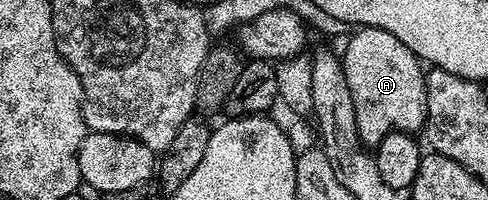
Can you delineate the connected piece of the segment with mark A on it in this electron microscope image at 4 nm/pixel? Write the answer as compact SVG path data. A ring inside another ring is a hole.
M360 28L348 36L342 63L358 122L360 140L374 146L391 132L419 133L424 126L426 110L425 65L394 34L377 28Z

